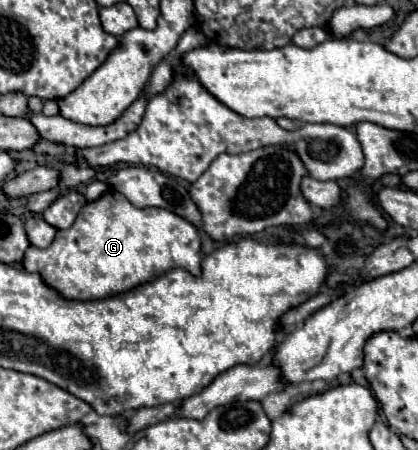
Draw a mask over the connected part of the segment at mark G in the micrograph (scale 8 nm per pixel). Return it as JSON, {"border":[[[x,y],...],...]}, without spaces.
{"border":[[[106,191],[100,199],[86,203],[80,215],[76,217],[74,225],[70,229],[58,231],[50,247],[38,249],[30,245],[24,255],[24,269],[30,273],[40,273],[44,281],[50,287],[54,287],[60,295],[64,295],[66,299],[78,299],[78,301],[104,299],[104,297],[130,291],[146,281],[152,281],[154,277],[174,267],[182,267],[188,273],[198,277],[200,263],[202,263],[200,245],[202,245],[200,231],[196,229],[196,225],[188,223],[184,217],[168,209],[158,209],[158,207],[138,209],[122,193]]]}

